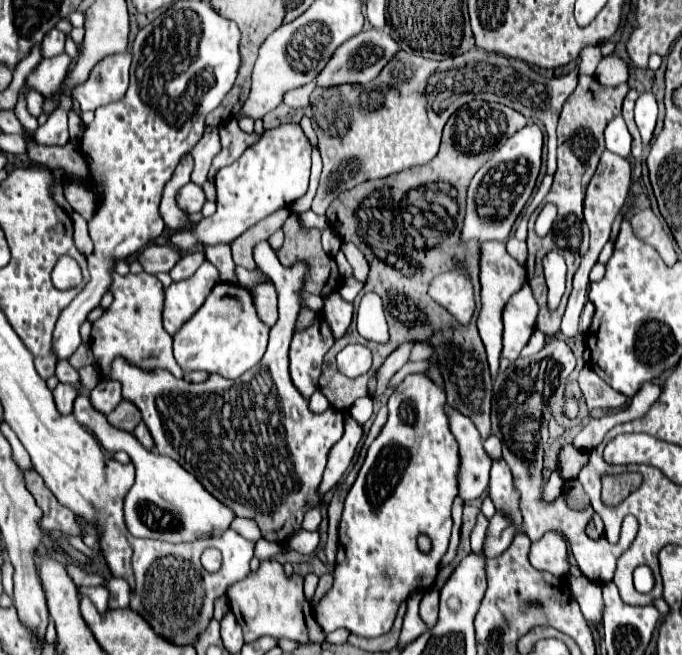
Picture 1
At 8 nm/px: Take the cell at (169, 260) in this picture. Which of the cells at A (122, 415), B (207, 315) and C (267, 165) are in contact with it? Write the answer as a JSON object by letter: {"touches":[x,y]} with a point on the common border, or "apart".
{"A":"apart","B":"apart","C":{"touches":[175,248]}}

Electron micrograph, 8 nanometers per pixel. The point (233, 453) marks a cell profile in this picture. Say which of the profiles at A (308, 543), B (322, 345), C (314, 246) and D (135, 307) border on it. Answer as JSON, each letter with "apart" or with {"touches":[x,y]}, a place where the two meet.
{"A":{"touches":[292,535]},"B":{"touches":[288,370]},"C":{"touches":[293,266]},"D":{"touches":[140,368]}}

